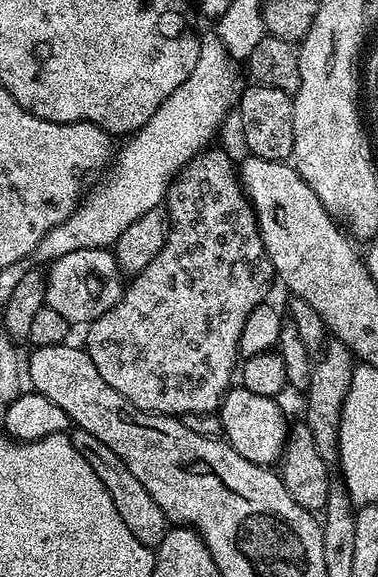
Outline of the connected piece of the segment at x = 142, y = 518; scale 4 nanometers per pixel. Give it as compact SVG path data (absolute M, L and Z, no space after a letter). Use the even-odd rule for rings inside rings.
M74 427L69 430L68 436L72 447L76 447L76 451L80 451L80 455L84 455L84 459L88 459L88 467L92 467L92 471L96 471L96 475L104 483L108 495L112 495L112 503L116 503L116 511L120 511L120 519L124 519L128 531L132 531L132 535L136 535L136 539L140 539L140 543L151 547L156 547L162 542L168 528L164 511L160 511L160 507L156 507L156 499L152 499L152 495L148 495L144 483L140 483L140 479L136 479L136 475L132 475L132 471L128 471L124 459L120 459L120 455L116 455L116 451L112 451L112 447L104 447L104 443L100 443L100 439L96 439L96 435L88 435L88 431Z

